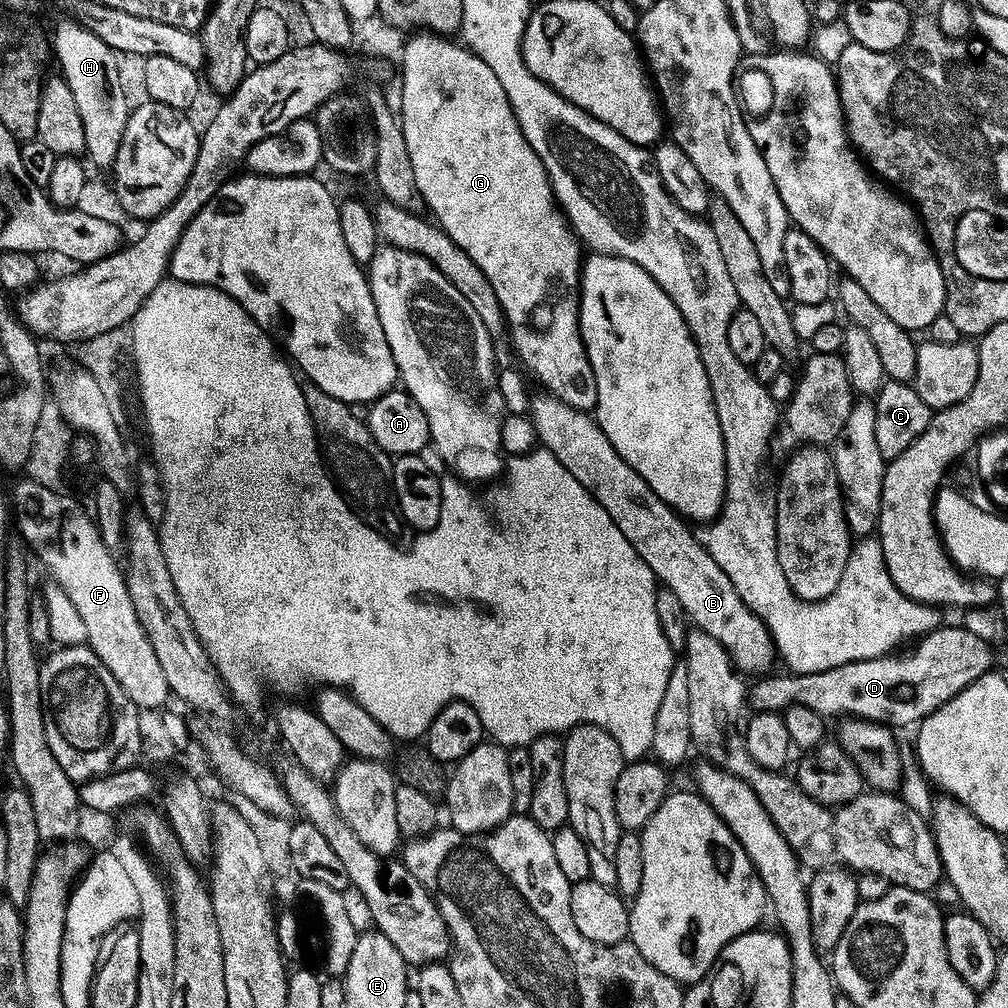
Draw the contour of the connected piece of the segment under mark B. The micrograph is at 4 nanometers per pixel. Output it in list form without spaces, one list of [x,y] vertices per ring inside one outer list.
[[[540,394],[537,400],[535,397],[531,401],[530,419],[537,441],[548,448],[574,478],[578,478],[581,486],[604,507],[606,514],[614,518],[614,526],[626,534],[626,542],[630,542],[642,562],[650,566],[657,581],[678,594],[685,617],[689,621],[692,619],[695,627],[719,640],[741,673],[767,673],[772,659],[775,661],[778,656],[768,627],[745,606],[738,590],[734,590],[722,566],[710,558],[697,533],[695,536],[678,513],[662,502],[662,498],[658,498],[658,494],[654,494],[654,490],[650,490],[642,477],[622,459],[618,450],[610,446],[610,438],[602,434],[595,415],[580,412],[551,394]]]

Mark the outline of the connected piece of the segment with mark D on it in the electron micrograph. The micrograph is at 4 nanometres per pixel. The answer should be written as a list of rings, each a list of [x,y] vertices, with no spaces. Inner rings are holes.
[[[941,626],[924,633],[913,643],[916,645],[909,652],[897,651],[869,660],[846,662],[830,670],[788,676],[765,675],[751,685],[749,707],[755,711],[783,713],[784,709],[801,704],[814,710],[821,718],[856,717],[896,730],[907,724],[915,725],[942,707],[947,700],[966,690],[970,682],[993,671],[993,645],[986,643],[979,631],[948,627]]]

